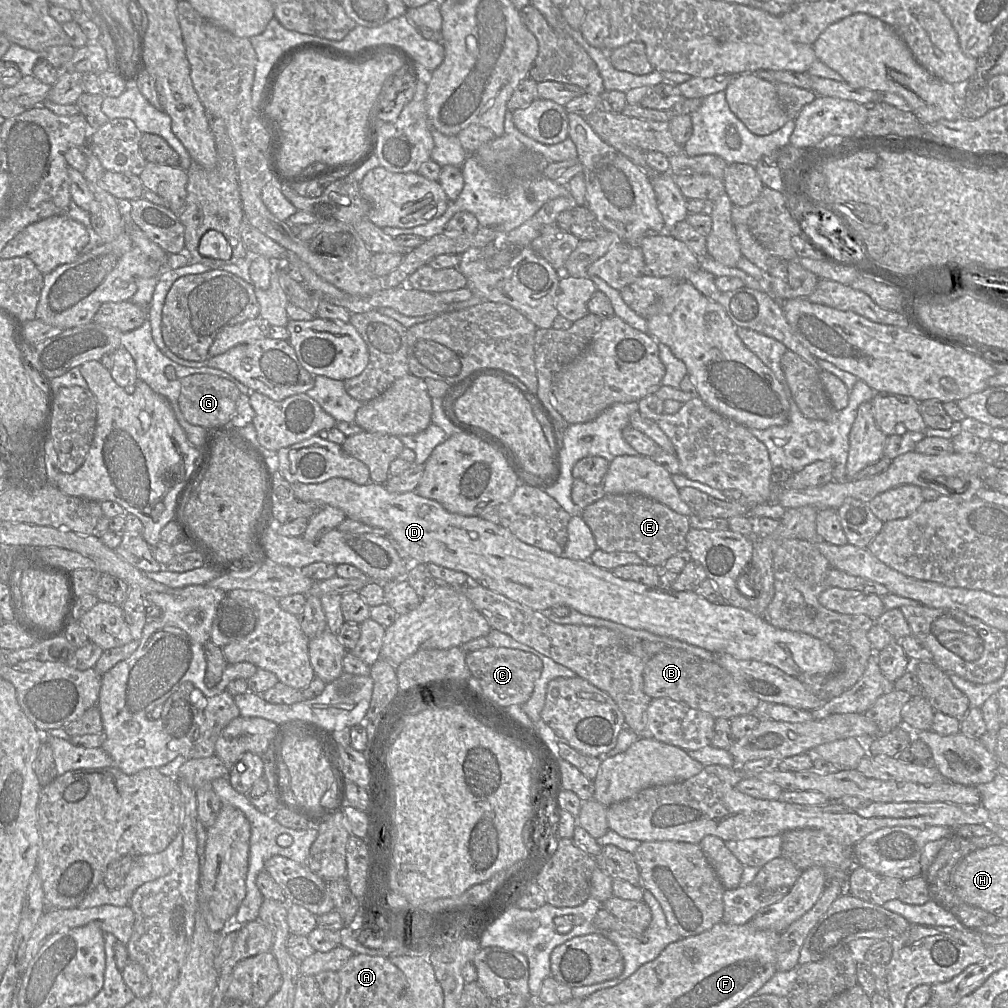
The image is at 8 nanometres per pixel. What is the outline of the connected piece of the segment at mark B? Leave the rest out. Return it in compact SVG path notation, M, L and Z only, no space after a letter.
M673 648L657 653L647 661L644 668L643 690L651 699L670 698L707 712L715 719L731 719L753 713L760 702L757 697L739 686L731 674L718 663Z

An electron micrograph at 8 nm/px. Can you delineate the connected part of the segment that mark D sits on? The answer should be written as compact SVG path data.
M339 477L331 478L321 483L305 484L305 483L299 482L291 485L296 498L298 498L301 501L315 502L315 503L320 503L321 505L329 505L329 506L339 508L345 513L347 518L350 518L352 520L361 522L369 526L379 527L384 529L386 531L386 536L388 536L399 547L399 549L403 551L404 558L406 558L406 560L413 559L415 560L414 563L432 562L434 564L437 564L439 566L442 566L448 569L461 571L467 574L470 577L470 579L473 581L473 583L477 583L494 592L502 594L507 598L513 601L516 601L522 605L525 605L533 610L548 612L554 606L563 605L563 606L575 609L583 615L610 620L612 622L622 624L632 629L645 630L658 636L670 637L670 638L685 642L687 644L705 649L714 654L727 653L732 655L734 658L738 660L755 660L758 662L763 662L768 665L775 666L778 669L785 672L786 674L799 679L811 678L811 677L827 677L833 674L837 670L838 659L833 649L831 649L823 641L809 634L776 628L773 625L769 624L763 617L754 614L748 609L735 607L727 603L721 604L721 605L712 603L707 599L701 597L695 591L679 592L679 591L673 591L672 589L663 589L661 587L647 586L645 584L635 582L632 580L624 580L624 579L618 578L612 573L612 571L600 568L594 565L593 563L591 563L589 560L573 560L573 559L566 558L564 556L556 556L551 552L539 549L537 547L534 547L522 542L514 534L512 534L507 528L503 527L501 524L495 524L493 522L487 521L483 519L481 516L464 516L456 513L451 513L447 511L439 502L429 498L422 497L418 495L415 491L409 491L405 493L394 493L394 492L388 491L385 484L378 484L370 481L365 485L358 485L348 479L339 478Z

